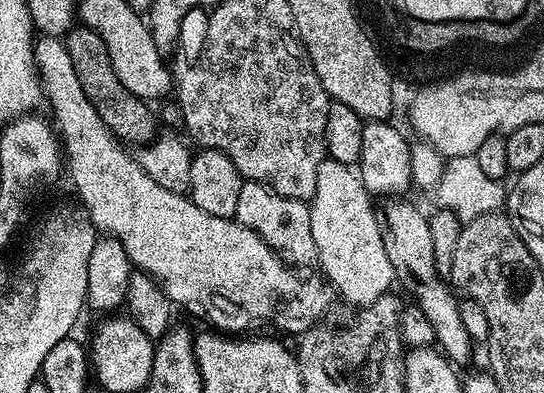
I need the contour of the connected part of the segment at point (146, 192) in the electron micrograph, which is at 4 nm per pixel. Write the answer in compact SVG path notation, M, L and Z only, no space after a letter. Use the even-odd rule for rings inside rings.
M42 36L34 42L34 68L38 72L38 81L42 83L45 101L48 106L50 102L58 120L56 128L68 161L68 178L70 174L74 190L78 193L77 201L103 235L124 244L131 267L153 278L175 307L183 306L188 313L207 318L218 332L238 332L234 330L246 330L261 322L271 322L278 330L301 336L321 323L318 321L329 312L336 299L336 291L325 277L305 278L302 275L305 273L283 262L255 230L249 230L234 218L221 218L204 212L186 194L160 188L156 180L143 172L135 157L129 158L122 151L125 150L123 143L107 130L88 96L84 96L84 88L80 88L76 68L72 68L72 58L68 56L61 37Z

